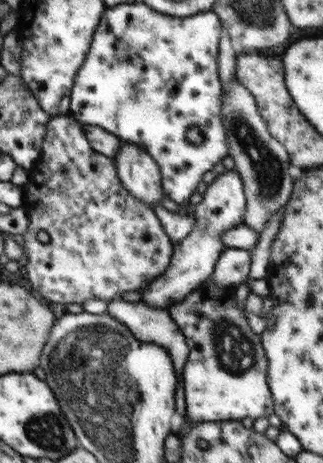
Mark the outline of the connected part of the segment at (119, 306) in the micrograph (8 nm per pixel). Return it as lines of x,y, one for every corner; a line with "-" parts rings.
122,299
111,300
108,303
106,313
111,314
114,318
121,320
131,331
131,334
137,341
141,343
153,343
163,347
169,352
175,368
175,376
177,377
177,387
175,387
175,411
181,416
185,416
187,412
187,403
184,389
183,368
188,360
189,347
185,341
182,331
176,324
176,321
170,316
167,309
157,309
143,302
125,302

